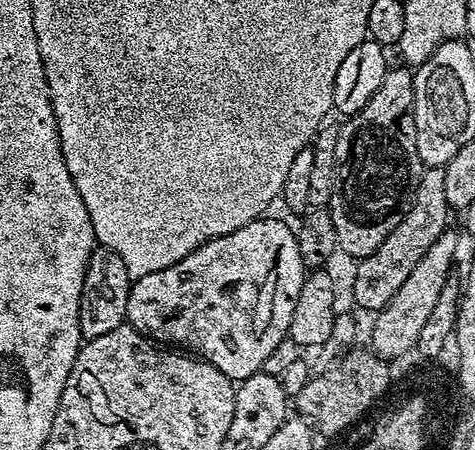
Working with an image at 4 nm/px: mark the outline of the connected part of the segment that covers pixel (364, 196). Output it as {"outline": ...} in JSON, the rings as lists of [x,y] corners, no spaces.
{"outline":[[[404,64],[394,65],[385,74],[379,92],[367,100],[367,108],[344,119],[345,127],[337,130],[335,144],[335,176],[327,207],[331,220],[335,224],[335,236],[340,253],[350,254],[353,260],[371,256],[391,236],[391,232],[403,216],[413,207],[415,188],[419,180],[423,163],[417,151],[417,133],[413,119],[413,76],[414,71]]]}

